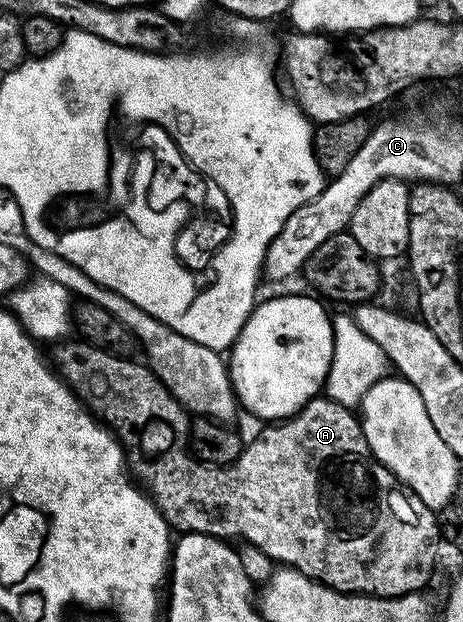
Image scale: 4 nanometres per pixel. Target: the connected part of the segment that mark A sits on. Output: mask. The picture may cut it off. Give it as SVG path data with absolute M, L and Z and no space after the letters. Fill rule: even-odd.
M67 338L67 339L65 339L65 340L63 340L63 341L61 341L61 342L58 342L58 343L55 343L55 344L54 344L54 345L53 345L53 348L54 348L54 360L53 360L53 356L52 356L52 364L53 364L53 367L54 367L54 368L55 368L55 369L56 369L56 371L57 371L57 373L58 373L58 375L59 375L59 376L61 376L61 377L62 377L62 379L63 379L63 380L65 380L65 382L66 382L66 384L67 384L67 386L69 386L69 388L70 388L70 389L72 389L72 390L73 390L73 392L74 392L74 394L75 394L75 396L77 396L77 397L78 397L78 399L79 399L79 400L81 400L81 401L82 401L82 403L83 403L83 405L85 405L85 407L87 407L87 408L89 408L89 409L90 409L90 411L91 411L91 413L92 413L92 415L93 415L93 417L94 417L94 419L95 419L95 420L97 420L97 421L99 421L99 422L105 422L105 423L106 423L106 424L107 424L107 425L108 425L108 427L109 427L109 429L110 429L110 431L111 431L111 432L113 432L113 433L114 433L114 435L115 435L115 437L116 437L116 439L117 439L117 441L118 441L118 443L119 443L119 444L121 444L121 446L122 446L122 451L123 451L123 453L124 453L124 455L125 455L125 458L126 458L126 462L127 462L127 465L128 465L128 471L129 471L129 473L130 473L130 475L131 475L131 477L133 477L133 479L134 479L134 480L135 480L135 481L137 481L137 483L138 483L138 484L139 484L139 485L141 485L141 487L142 487L142 488L143 488L143 489L145 489L145 491L146 491L146 492L147 492L147 493L150 493L150 494L154 494L154 491L156 491L156 490L157 490L157 488L158 488L158 496L157 496L157 495L156 495L156 503L157 503L157 506L158 506L158 508L159 508L159 509L160 509L160 510L161 510L161 514L162 514L162 516L163 516L163 518L165 518L165 520L166 520L166 522L167 522L167 524L169 524L169 525L170 525L170 527L171 527L171 529L172 529L172 530L173 530L173 531L176 531L176 532L177 532L177 533L180 533L180 534L185 534L185 533L187 533L187 532L198 532L198 533L204 533L204 534L206 534L206 535L208 535L208 536L214 536L214 537L216 537L216 538L218 538L218 539L223 539L223 540L225 540L225 541L227 541L227 542L234 542L234 539L237 539L237 540L236 540L236 541L238 541L238 542L241 542L241 543L243 543L243 544L251 544L251 545L252 545L252 546L256 546L256 547L258 547L258 548L259 548L259 549L260 549L260 551L263 551L263 552L264 552L264 554L266 554L266 555L267 555L267 556L268 556L268 558L269 558L269 559L270 559L270 560L272 560L272 561L273 561L273 562L277 562L277 563L278 563L278 564L279 564L279 565L282 565L282 566L285 566L285 567L288 567L288 568L295 568L295 569L296 569L296 570L300 570L300 571L301 571L301 572L303 572L303 573L304 573L304 574L305 574L305 576L310 576L310 577L312 577L312 579L313 579L313 580L319 580L319 582L320 582L320 583L321 583L321 584L326 584L326 585L327 585L327 586L328 586L328 587L329 587L329 588L335 588L335 589L336 589L336 590L340 590L340 591L341 591L341 592L359 592L359 593L360 593L360 595L361 595L361 596L407 596L407 594L408 594L408 593L409 593L409 592L422 592L422 591L423 591L423 589L425 589L425 587L424 587L424 586L425 586L425 584L426 584L426 583L428 583L428 582L429 582L429 580L430 580L430 575L432 575L432 574L433 574L433 572L434 572L434 563L436 563L436 562L437 562L437 560L438 560L438 540L439 540L439 541L440 541L440 520L439 520L439 517L438 517L438 516L437 516L437 515L436 515L436 512L435 512L435 509L432 509L432 508L429 508L429 507L428 507L428 506L424 506L424 502L420 502L420 498L419 498L419 497L418 497L418 496L415 496L415 495L411 495L411 493L410 493L410 492L409 492L409 491L407 491L407 489L406 489L406 488L405 488L405 487L402 487L402 486L399 486L399 484L400 484L400 482L399 482L399 481L398 481L398 480L397 480L397 479L396 479L396 477L395 477L395 476L394 476L394 475L392 475L392 473L390 473L390 472L389 472L389 470L388 470L388 469L387 469L387 468L386 468L386 467L385 467L385 466L384 466L384 465L382 465L382 464L381 464L381 463L380 463L380 461L378 461L378 460L377 460L377 458L375 458L375 457L374 457L374 455L373 455L373 454L372 454L372 450L371 450L371 449L370 449L370 447L369 447L369 446L368 446L368 442L367 442L367 441L366 441L366 439L365 439L365 438L364 438L364 434L363 434L363 433L362 433L362 422L361 422L361 419L359 419L359 417L358 417L358 416L357 416L357 415L355 415L355 413L354 413L354 412L353 412L353 411L351 411L351 409L348 409L348 408L346 408L346 407L345 407L345 406L343 406L343 405L342 405L342 404L341 404L341 403L340 403L340 402L336 402L336 401L335 401L335 400L331 400L331 399L330 399L330 397L329 397L329 396L327 396L327 395L325 395L325 394L319 394L319 395L317 395L317 396L315 396L315 397L314 397L314 399L313 399L313 400L310 400L310 401L309 401L309 402L308 402L308 403L306 403L306 404L305 404L305 406L303 406L303 407L302 407L302 408L301 408L301 410L299 410L299 411L298 411L298 412L297 412L297 413L296 413L296 414L295 414L295 416L289 416L289 417L288 417L288 418L287 418L287 420L280 420L280 421L277 421L277 422L270 422L270 423L267 423L267 424L266 424L266 425L265 425L265 427L263 427L263 428L266 428L266 429L264 429L264 430L263 430L263 432L262 432L262 433L260 433L260 434L259 434L259 436L258 436L258 437L256 437L256 438L255 438L255 440L254 440L254 441L252 441L252 442L251 442L251 444L250 444L250 441L249 441L249 443L247 443L247 444L246 444L246 445L245 445L245 447L243 447L243 449L242 449L242 453L240 453L240 454L239 454L239 458L238 458L238 460L237 460L237 461L235 461L235 462L234 462L234 463L232 463L232 464L229 464L229 465L227 465L227 466L226 466L226 467L223 467L223 468L217 468L217 467L210 467L210 466L208 466L208 465L206 465L206 464L204 464L204 463L201 463L201 462L200 462L200 461L199 461L199 460L197 460L197 459L196 459L196 457L194 457L194 456L193 456L193 455L192 455L192 454L191 454L191 452L190 452L190 450L189 450L189 449L188 449L188 446L187 446L187 443L186 443L186 442L185 442L185 441L184 441L184 440L183 440L183 439L182 439L182 441L181 441L181 440L180 440L180 439L178 439L178 434L182 434L182 436L184 436L184 435L187 435L187 434L188 434L188 433L189 433L189 425L190 425L190 416L189 416L189 413L188 413L188 412L187 412L187 411L186 411L186 409L184 409L184 407L183 407L183 405L181 405L181 403L179 403L179 401L177 401L177 399L175 399L175 397L174 397L174 396L173 396L173 395L172 395L172 394L171 394L171 393L170 393L170 392L169 392L169 390L168 390L168 389L167 389L167 387L165 387L165 385L163 385L163 384L162 384L162 383L161 383L161 381L159 381L159 380L158 380L158 376L157 376L157 374L155 374L155 373L154 373L154 372L153 372L153 370L152 370L152 369L151 369L151 368L150 368L150 367L149 367L149 366L147 366L147 365L146 365L146 364L145 364L145 363L142 363L142 362L141 362L141 364L137 364L137 362L136 362L136 361L134 361L134 358L127 358L127 357L124 357L124 356L117 356L117 355L116 355L116 354L115 354L115 353L110 353L110 352L105 352L105 350L104 350L104 349L100 349L100 348L98 348L98 347L97 347L97 346L96 346L96 345L94 345L94 344L92 344L92 343L87 343L87 342L86 342L86 340L84 340L84 339L82 339L82 338ZM393 492L394 492L394 512L393 512L393 510L392 510L392 509L390 509L390 495L392 495L392 494L393 494Z

